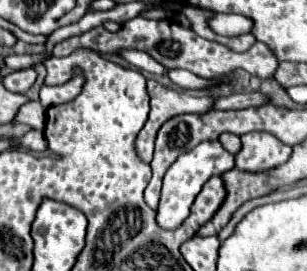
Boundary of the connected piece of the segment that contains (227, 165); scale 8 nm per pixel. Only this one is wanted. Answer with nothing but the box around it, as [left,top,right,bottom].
[157,141,235,229]

